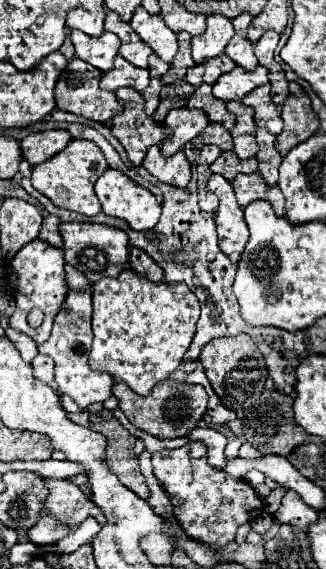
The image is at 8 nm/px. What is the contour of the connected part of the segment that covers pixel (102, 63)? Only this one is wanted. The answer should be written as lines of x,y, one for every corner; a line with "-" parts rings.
72,31
70,37
72,37
76,57
94,65
102,73
112,69
112,61
120,49
120,39
114,33
104,31
100,37
90,37
82,31

